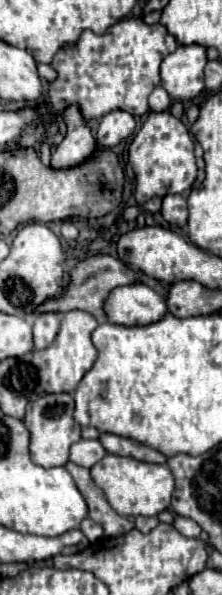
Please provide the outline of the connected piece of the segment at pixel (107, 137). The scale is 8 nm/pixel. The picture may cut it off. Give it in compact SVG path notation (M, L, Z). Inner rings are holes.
M114 110L102 116L98 128L98 146L100 148L114 148L118 142L126 140L136 128L136 120L130 112Z

